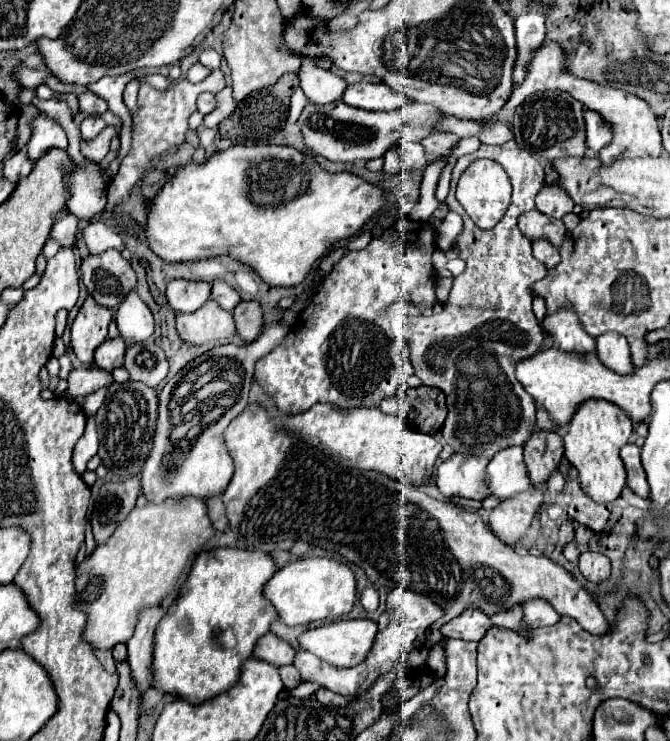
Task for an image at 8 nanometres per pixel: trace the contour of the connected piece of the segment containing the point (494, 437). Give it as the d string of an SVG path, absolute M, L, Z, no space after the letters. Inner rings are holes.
M515 140L501 146L481 144L477 152L461 156L453 168L447 204L463 218L463 232L459 234L457 246L459 258L467 262L467 270L455 278L443 312L413 318L407 342L415 376L419 376L425 386L441 388L447 396L449 414L441 432L455 452L495 456L503 448L525 444L537 430L537 406L533 396L525 392L515 378L515 364L531 358L541 348L543 332L531 310L533 298L529 286L541 280L547 268L533 256L531 240L519 232L517 218L535 208L535 196L543 186L543 178L545 172L535 164L535 156L519 148ZM477 158L489 158L501 164L513 184L511 206L505 218L489 232L475 228L465 208L455 198L459 176L465 172L467 164Z

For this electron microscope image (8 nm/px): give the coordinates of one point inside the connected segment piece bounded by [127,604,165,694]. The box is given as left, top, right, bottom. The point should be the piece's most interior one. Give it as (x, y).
(140, 646)

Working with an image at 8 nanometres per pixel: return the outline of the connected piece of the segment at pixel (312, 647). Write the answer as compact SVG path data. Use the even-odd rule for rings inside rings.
M361 618L361 620L341 620L341 622L333 622L333 624L325 624L313 630L307 630L299 636L299 644L301 648L307 648L309 652L313 652L315 656L319 656L323 662L337 666L337 668L351 668L355 664L359 664L361 660L365 660L367 652L373 646L373 638L377 634L377 622Z

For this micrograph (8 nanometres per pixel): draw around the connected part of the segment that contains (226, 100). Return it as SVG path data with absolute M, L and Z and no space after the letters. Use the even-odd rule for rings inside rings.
M225 87L223 92L217 94L217 108L215 108L211 114L205 116L205 126L217 128L217 124L219 124L221 120L225 120L225 116L233 114L235 106L237 106L237 102L233 100L232 88Z

